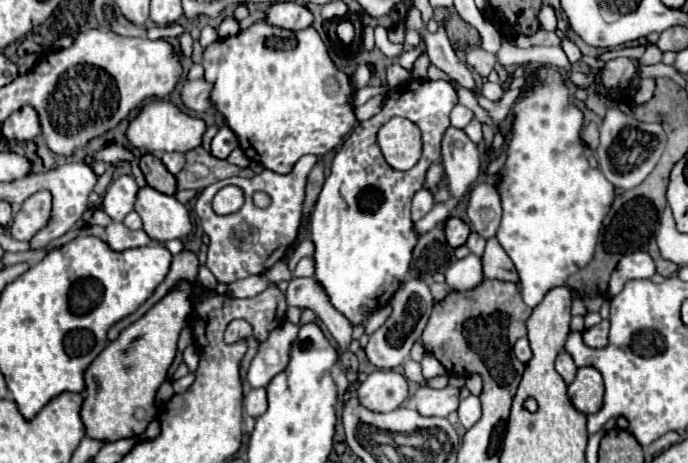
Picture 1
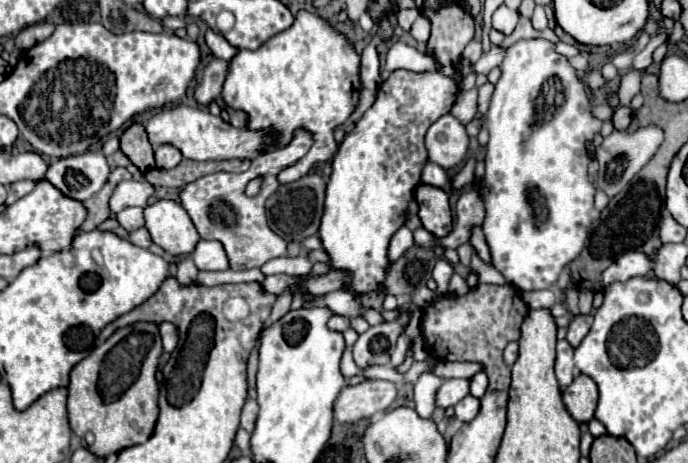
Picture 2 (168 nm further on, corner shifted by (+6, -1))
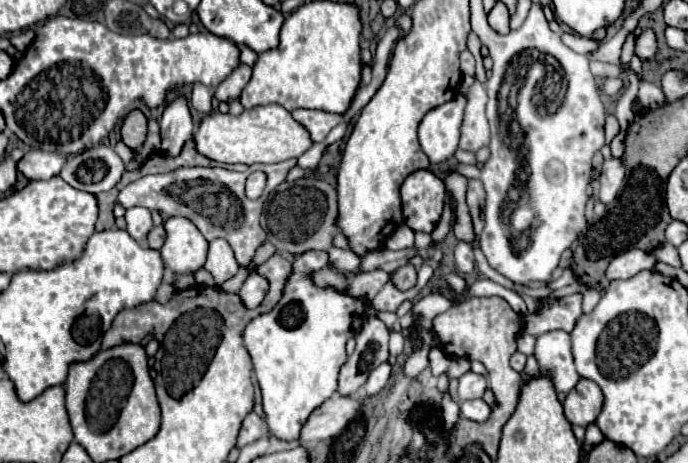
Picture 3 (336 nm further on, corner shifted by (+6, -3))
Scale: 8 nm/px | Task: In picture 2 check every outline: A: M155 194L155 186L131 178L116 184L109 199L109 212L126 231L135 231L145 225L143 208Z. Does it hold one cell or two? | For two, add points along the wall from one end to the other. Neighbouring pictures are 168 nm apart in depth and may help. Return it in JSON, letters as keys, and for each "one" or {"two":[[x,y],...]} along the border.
{"A":{"two":[[142,208],[135,205],[127,206],[113,215]]}}

